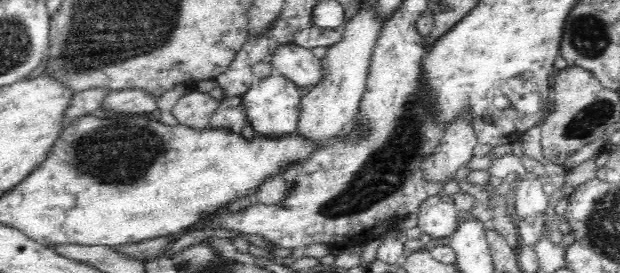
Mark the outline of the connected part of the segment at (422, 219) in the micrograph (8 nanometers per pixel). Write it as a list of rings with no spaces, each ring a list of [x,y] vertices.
[[[441,194],[429,197],[419,207],[416,226],[432,239],[450,237],[458,226],[459,211],[454,204],[444,202]]]

